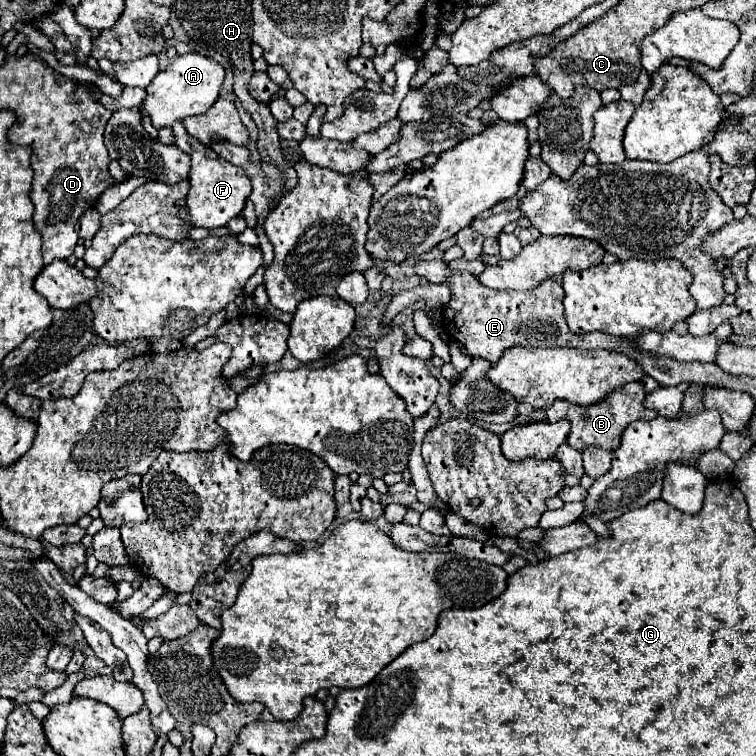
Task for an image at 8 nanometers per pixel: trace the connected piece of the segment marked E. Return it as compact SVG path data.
M418 260L414 272L428 282L450 282L452 298L444 308L442 326L446 328L450 340L460 342L470 356L480 356L488 362L498 362L500 354L508 346L528 346L528 348L608 348L614 350L620 336L588 332L574 334L564 320L564 290L562 286L546 278L532 290L490 290L484 286L478 276L462 272L450 272L442 260Z

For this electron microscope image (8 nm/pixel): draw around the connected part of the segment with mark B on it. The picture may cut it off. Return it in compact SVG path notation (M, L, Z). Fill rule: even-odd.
M628 382L622 388L614 390L610 396L606 396L604 402L590 404L590 406L578 406L570 404L566 400L554 400L554 404L546 410L548 420L556 422L562 418L568 418L572 424L572 430L566 438L566 444L570 444L576 450L582 450L584 446L600 446L604 450L614 450L620 444L620 436L624 428L634 422L634 420L654 420L658 416L656 410L644 408L644 398L646 398L646 388L644 382Z

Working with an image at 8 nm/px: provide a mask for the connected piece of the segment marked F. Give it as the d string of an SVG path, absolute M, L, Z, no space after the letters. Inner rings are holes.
M174 122L172 130L174 130L176 146L192 158L192 168L190 168L190 178L188 178L190 190L186 194L184 204L180 206L180 218L194 228L216 230L216 228L226 226L234 216L242 212L252 192L248 174L240 170L238 166L232 166L228 160L220 158L218 154L214 154L212 150L204 150L204 146L200 146L200 142L196 142L196 138L192 138L184 130L182 122Z

